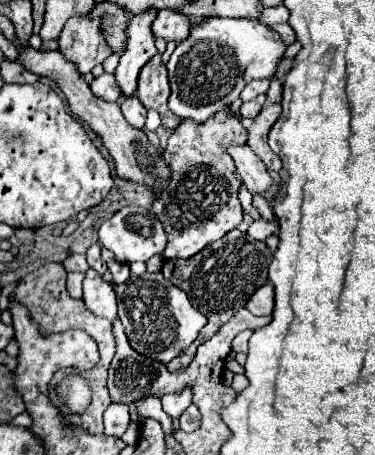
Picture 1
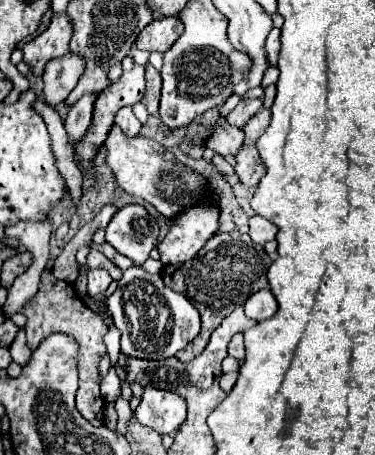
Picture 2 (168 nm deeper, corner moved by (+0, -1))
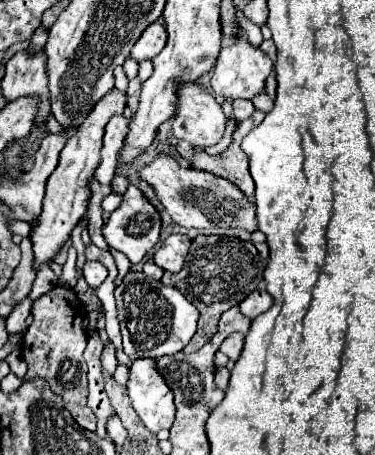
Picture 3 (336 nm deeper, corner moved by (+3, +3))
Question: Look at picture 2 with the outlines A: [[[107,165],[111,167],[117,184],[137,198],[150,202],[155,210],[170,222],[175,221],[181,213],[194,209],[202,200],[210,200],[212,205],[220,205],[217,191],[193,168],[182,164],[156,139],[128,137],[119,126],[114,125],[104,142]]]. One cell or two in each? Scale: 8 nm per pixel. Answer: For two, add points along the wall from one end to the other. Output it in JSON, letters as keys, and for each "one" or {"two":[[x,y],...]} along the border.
{"A":"one"}

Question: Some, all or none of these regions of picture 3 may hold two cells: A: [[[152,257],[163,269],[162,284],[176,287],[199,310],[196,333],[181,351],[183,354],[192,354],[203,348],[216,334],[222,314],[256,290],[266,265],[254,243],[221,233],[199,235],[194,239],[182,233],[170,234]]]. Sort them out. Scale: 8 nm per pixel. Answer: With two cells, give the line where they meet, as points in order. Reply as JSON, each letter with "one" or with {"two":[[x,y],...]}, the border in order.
{"A":{"two":[[193,239],[181,268],[174,272],[163,271]]}}

